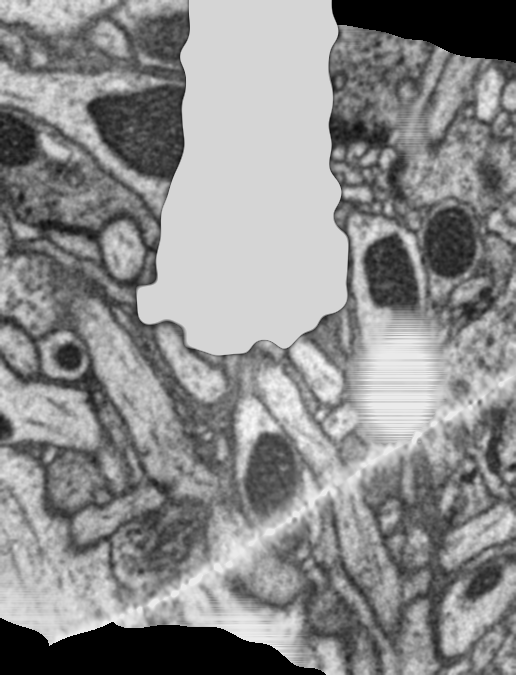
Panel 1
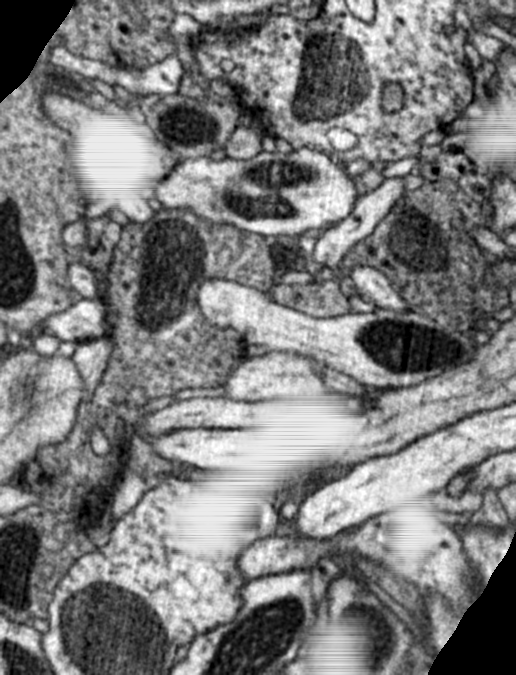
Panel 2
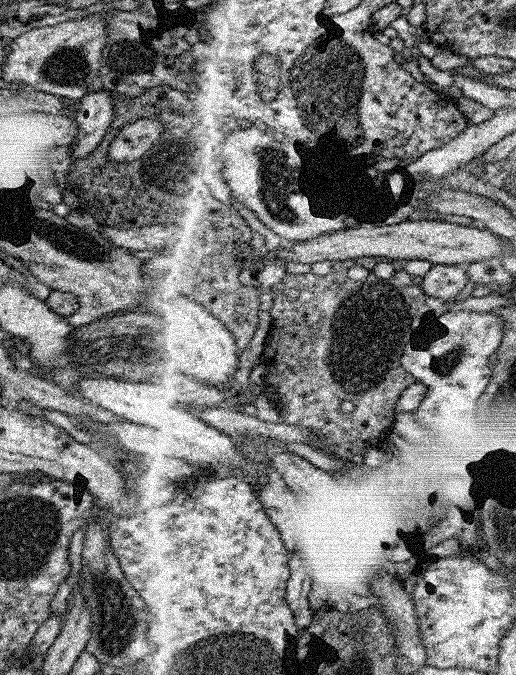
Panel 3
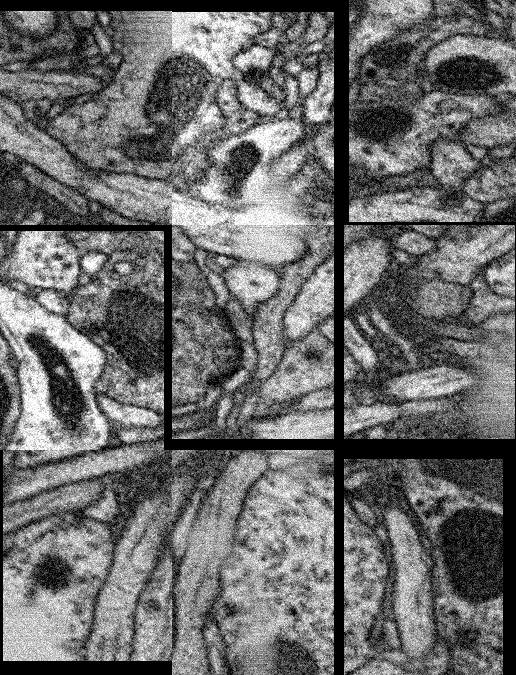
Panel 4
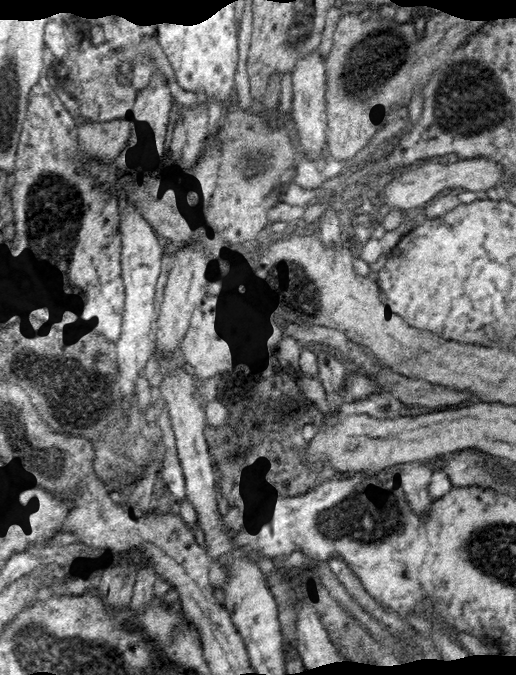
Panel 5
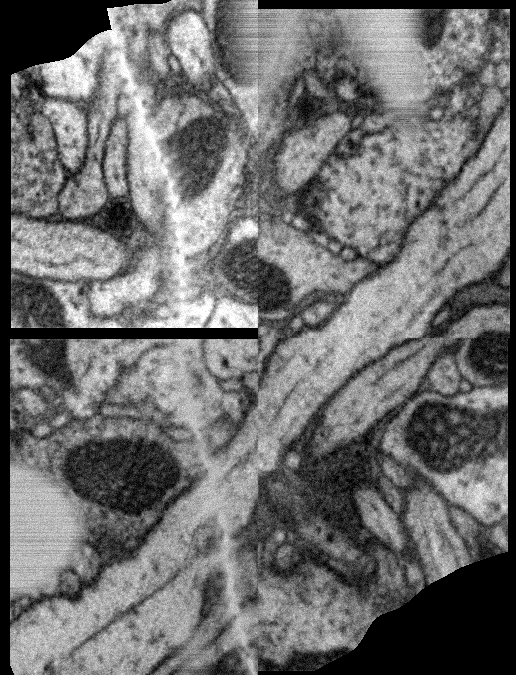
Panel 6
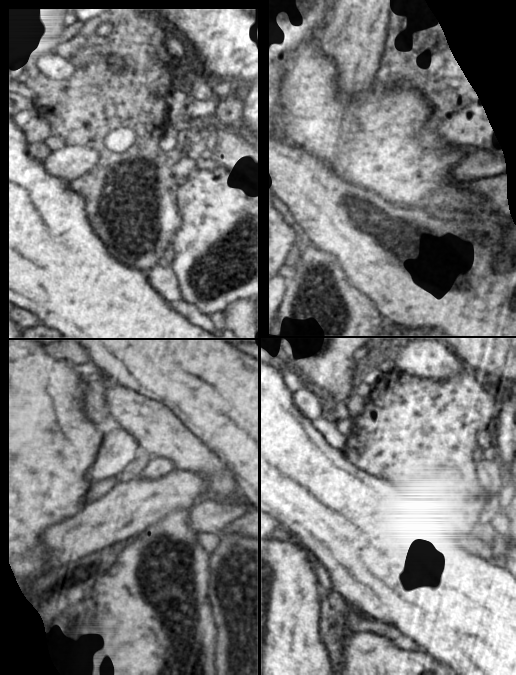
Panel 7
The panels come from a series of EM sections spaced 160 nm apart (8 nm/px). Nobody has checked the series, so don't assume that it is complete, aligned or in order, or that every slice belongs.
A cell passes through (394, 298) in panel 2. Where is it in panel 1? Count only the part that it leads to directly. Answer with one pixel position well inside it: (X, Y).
(343, 418)

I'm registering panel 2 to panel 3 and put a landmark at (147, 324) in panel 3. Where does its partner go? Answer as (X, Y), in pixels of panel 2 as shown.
(359, 388)

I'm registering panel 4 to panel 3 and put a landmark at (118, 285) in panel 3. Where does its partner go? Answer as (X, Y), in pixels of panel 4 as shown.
(396, 280)

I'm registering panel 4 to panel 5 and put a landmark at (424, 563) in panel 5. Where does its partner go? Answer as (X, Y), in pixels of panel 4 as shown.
(36, 491)

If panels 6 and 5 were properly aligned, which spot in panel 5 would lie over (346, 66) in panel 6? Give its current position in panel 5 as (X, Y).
(464, 134)

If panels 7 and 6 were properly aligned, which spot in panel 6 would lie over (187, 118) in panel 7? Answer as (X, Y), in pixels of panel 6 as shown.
(38, 413)

